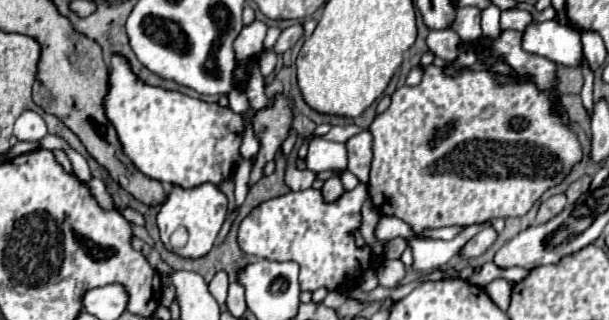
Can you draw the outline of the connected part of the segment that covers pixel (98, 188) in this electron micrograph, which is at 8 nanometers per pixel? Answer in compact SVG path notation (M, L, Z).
M93 177L93 179L91 179L87 185L89 185L91 193L97 197L99 205L103 205L103 201L105 201L105 199L111 199L111 197L109 197L109 193L105 191L105 183L103 183L101 179L95 179L95 177Z

